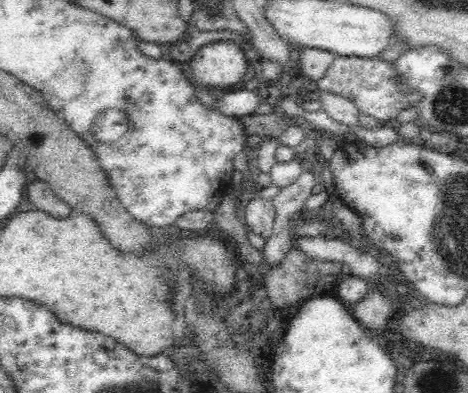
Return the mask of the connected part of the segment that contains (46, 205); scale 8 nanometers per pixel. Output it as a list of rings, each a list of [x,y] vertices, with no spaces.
[[[33,181],[26,186],[28,200],[50,216],[66,218],[71,214],[70,204],[62,200],[62,196],[56,193],[50,185],[44,181]]]

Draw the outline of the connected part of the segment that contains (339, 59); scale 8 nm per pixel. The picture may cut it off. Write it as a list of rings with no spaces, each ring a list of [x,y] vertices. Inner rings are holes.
[[[336,55],[326,74],[317,80],[317,86],[322,91],[342,95],[354,101],[360,112],[386,122],[396,119],[401,110],[410,108],[420,100],[418,93],[402,91],[392,78],[394,78],[392,63],[378,58]]]

